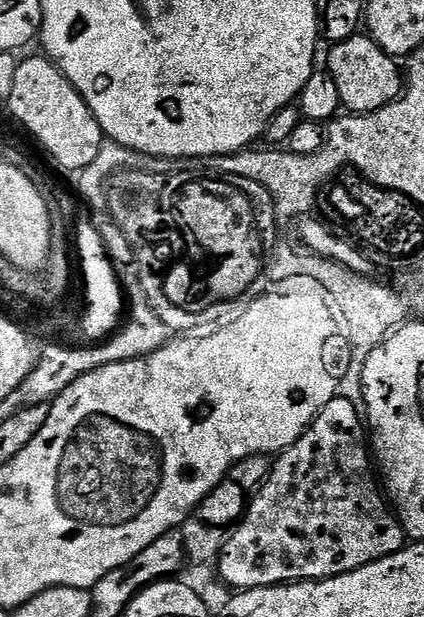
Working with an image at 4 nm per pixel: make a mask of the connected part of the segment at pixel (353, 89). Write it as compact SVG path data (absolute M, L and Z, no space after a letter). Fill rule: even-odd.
M358 34L336 41L329 52L327 70L335 78L342 105L353 114L374 112L397 99L403 91L403 68L396 59L388 56L368 34Z

